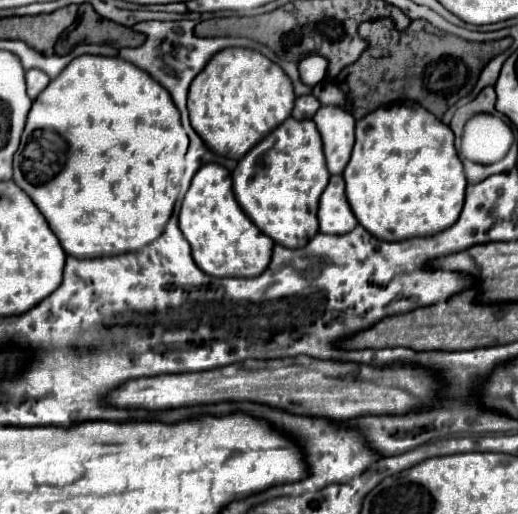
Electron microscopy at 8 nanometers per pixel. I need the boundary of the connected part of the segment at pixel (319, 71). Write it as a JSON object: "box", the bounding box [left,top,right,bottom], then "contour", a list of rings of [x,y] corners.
{"box":[299,55,327,87],"contour":[[[309,55],[299,63],[299,73],[301,73],[301,81],[305,85],[313,87],[325,79],[327,63],[325,63],[325,59],[321,59],[321,55]]]}

